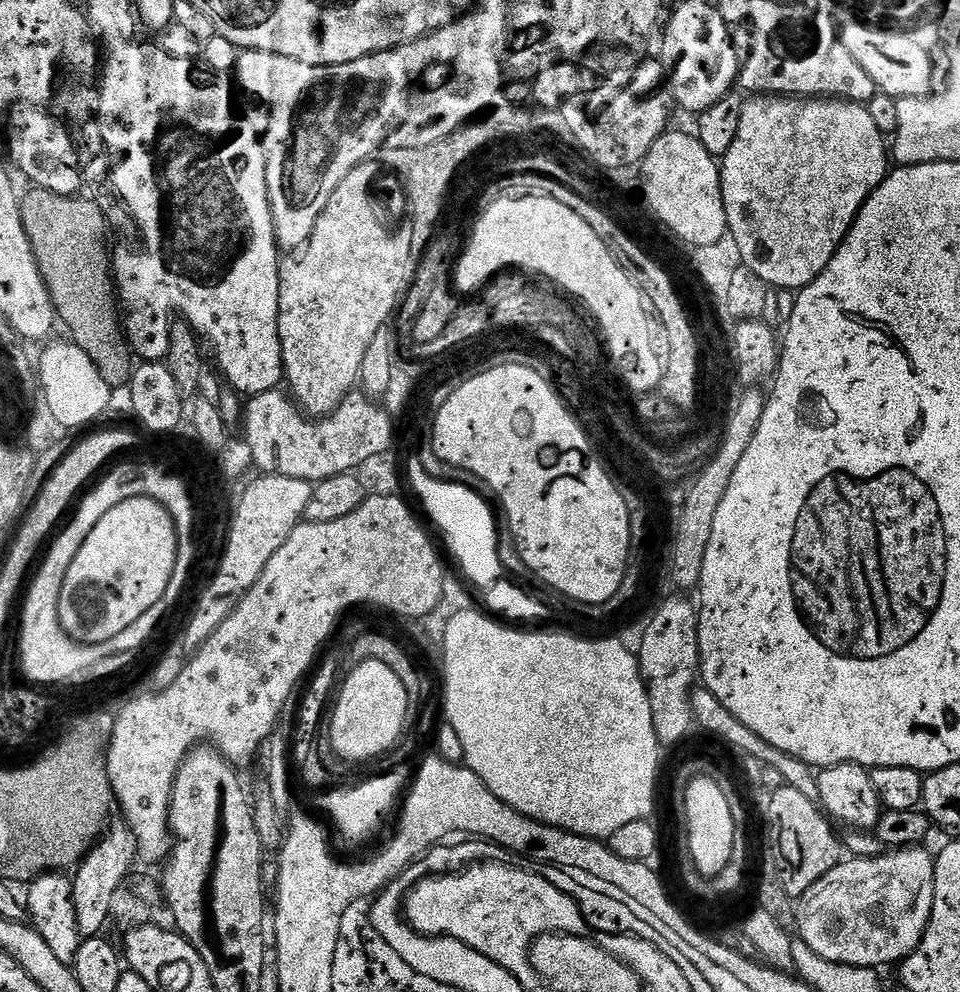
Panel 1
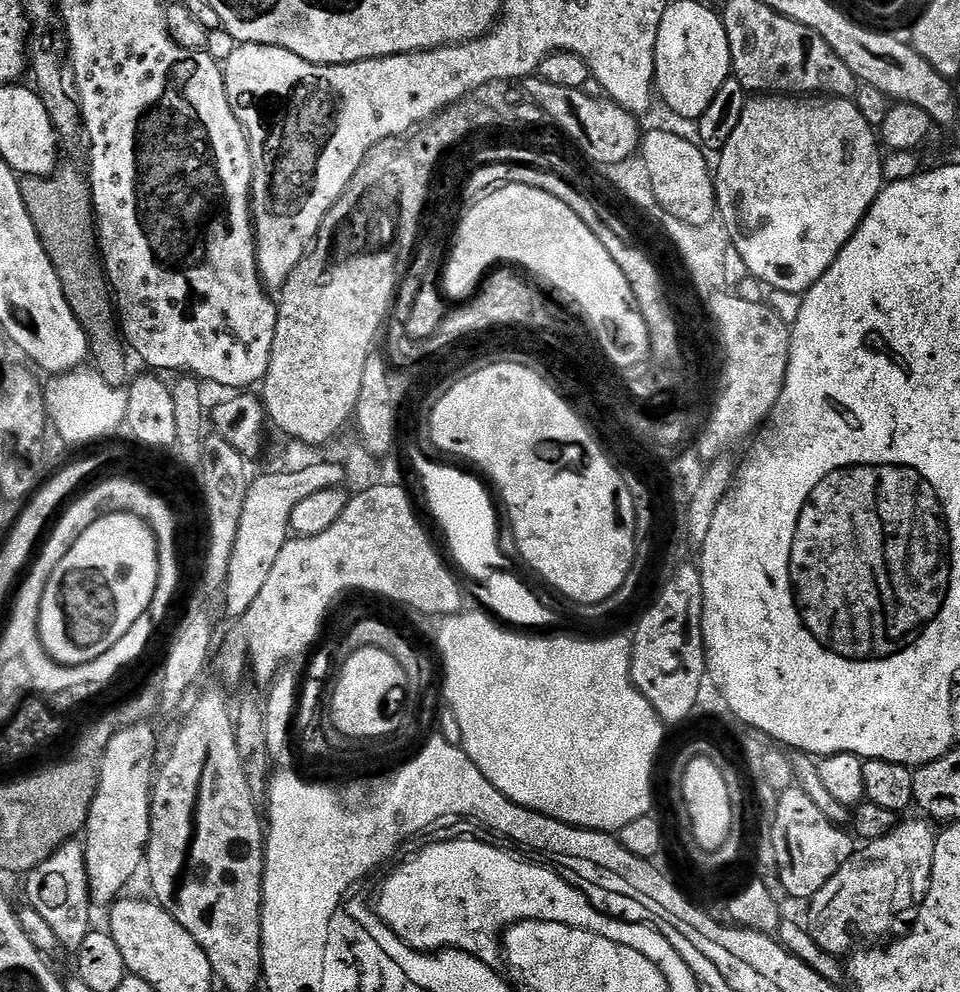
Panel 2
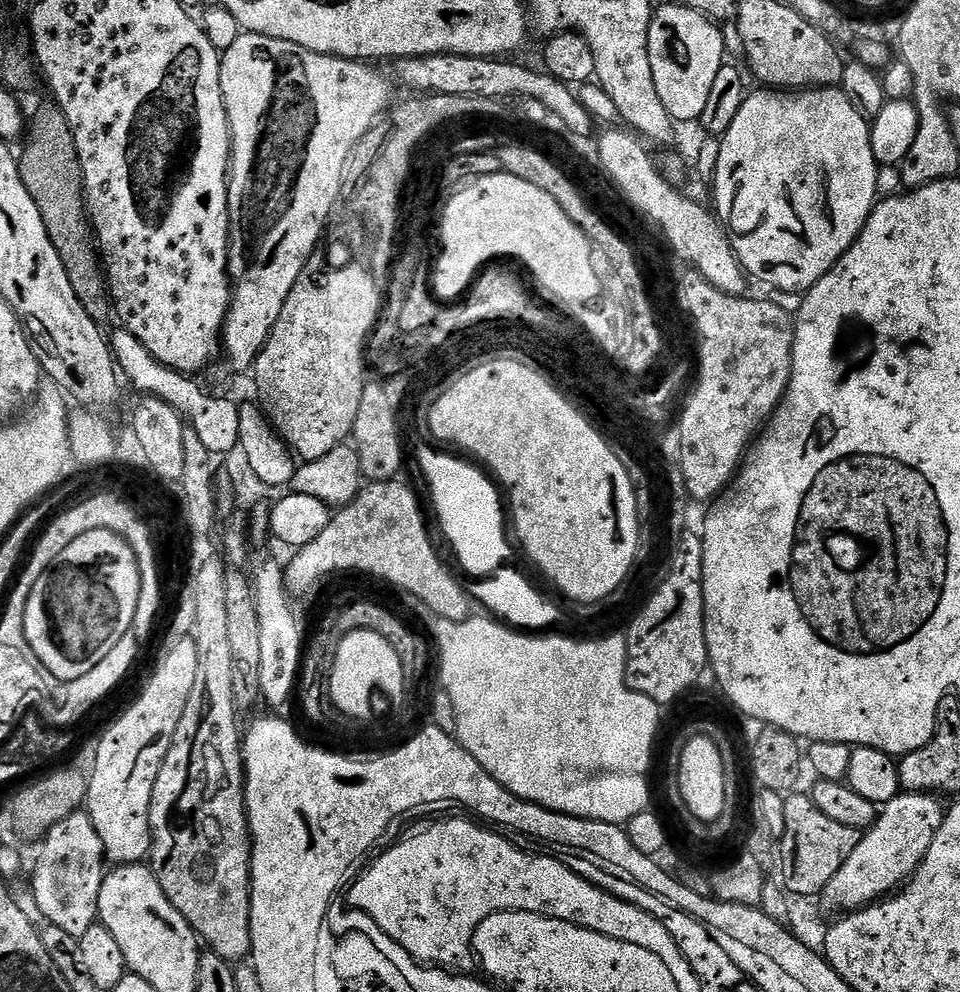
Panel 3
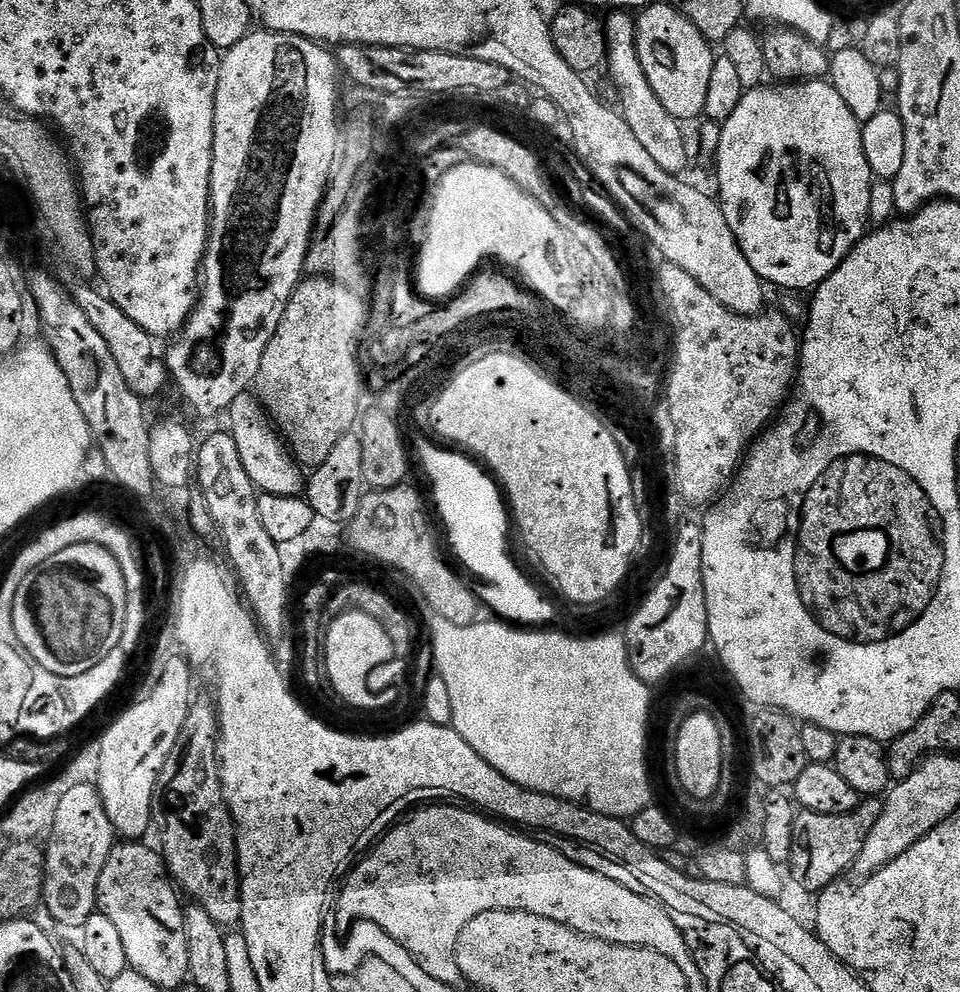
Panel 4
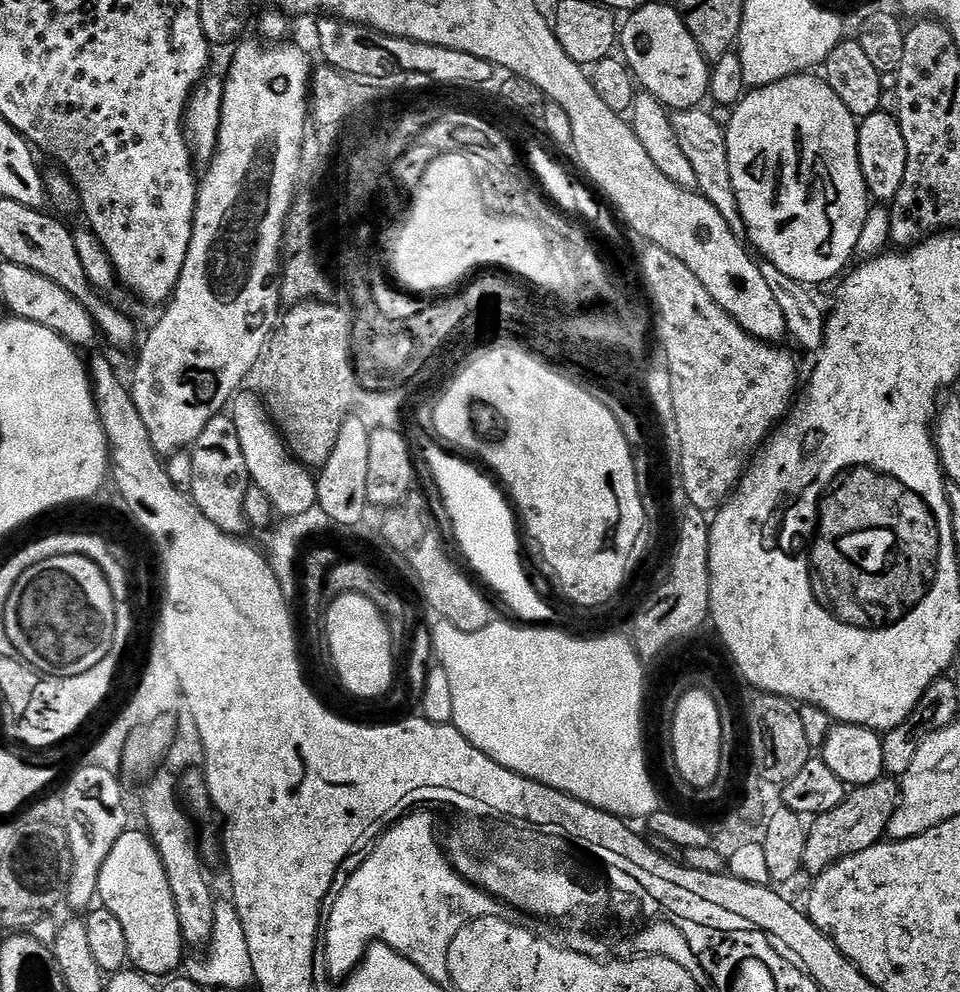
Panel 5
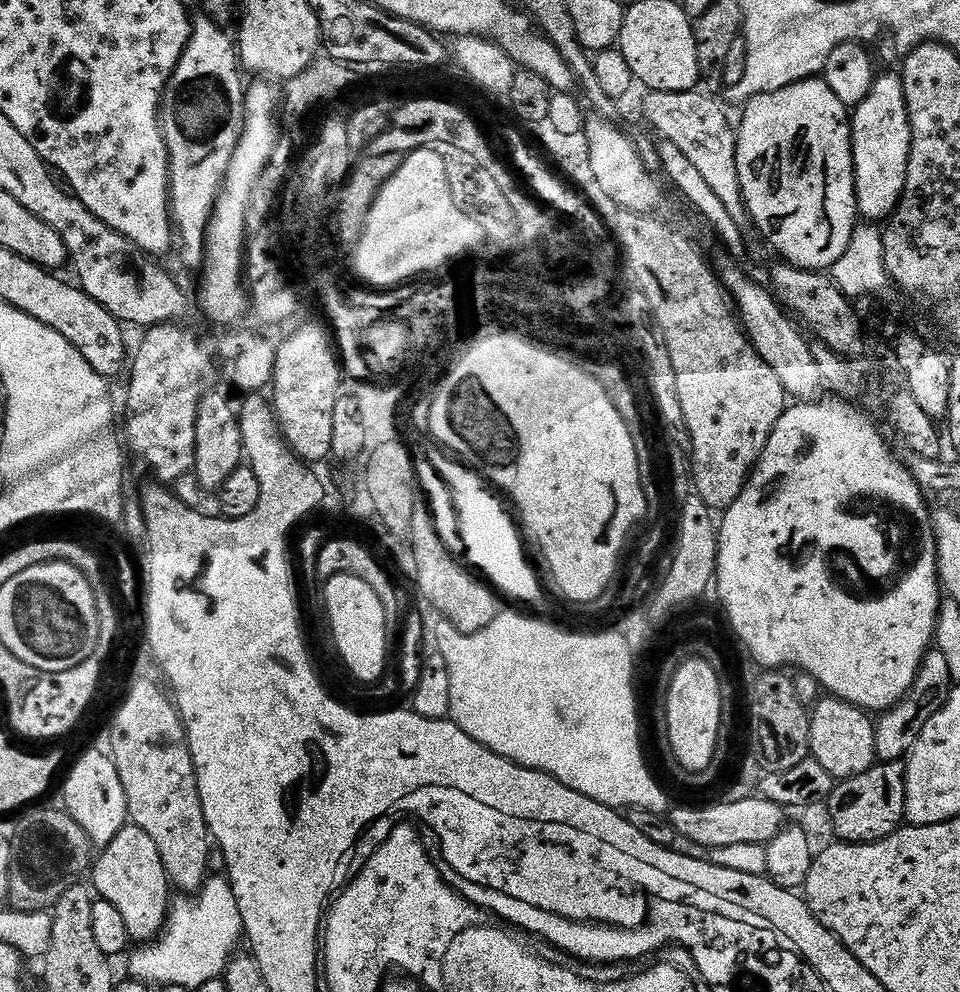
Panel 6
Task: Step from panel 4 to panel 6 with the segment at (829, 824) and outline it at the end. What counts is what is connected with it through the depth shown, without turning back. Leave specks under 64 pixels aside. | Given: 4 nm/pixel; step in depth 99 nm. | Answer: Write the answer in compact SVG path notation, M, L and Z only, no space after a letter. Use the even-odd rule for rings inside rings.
M872 765L866 774L852 776L839 781L833 787L831 796L827 797L828 816L832 819L832 828L836 831L835 839L846 844L873 844L885 840L897 832L905 823L906 810L906 774L905 765Z

